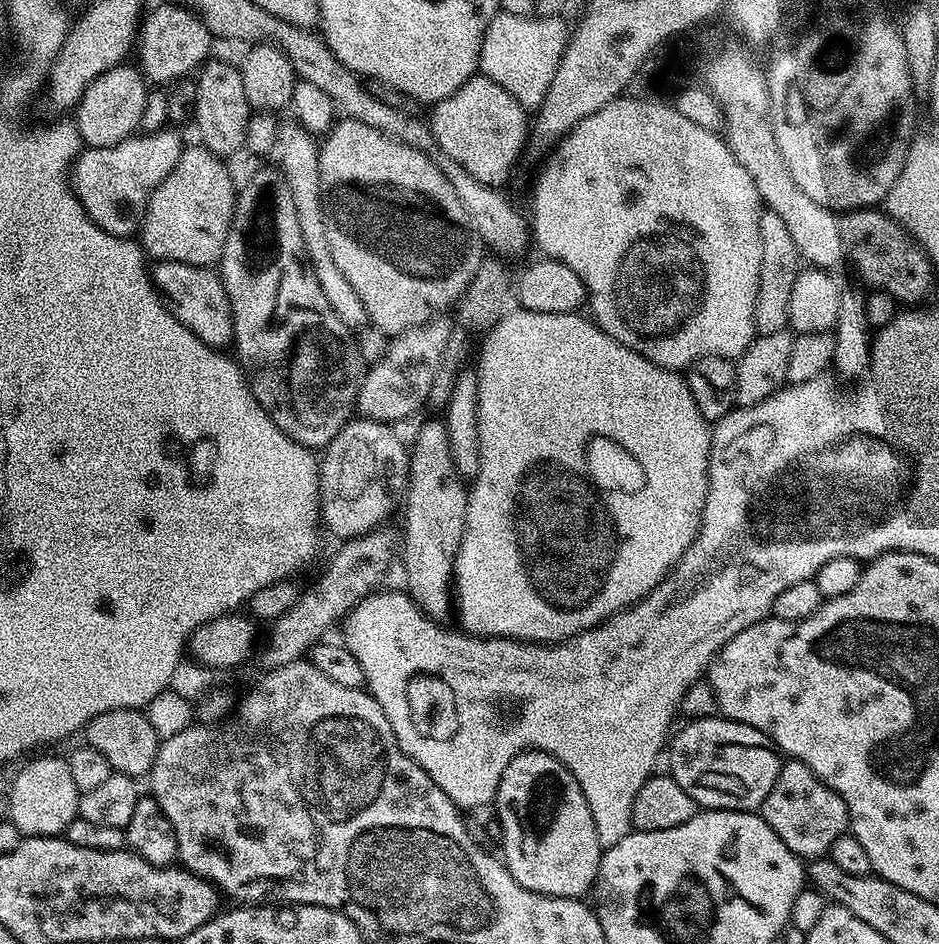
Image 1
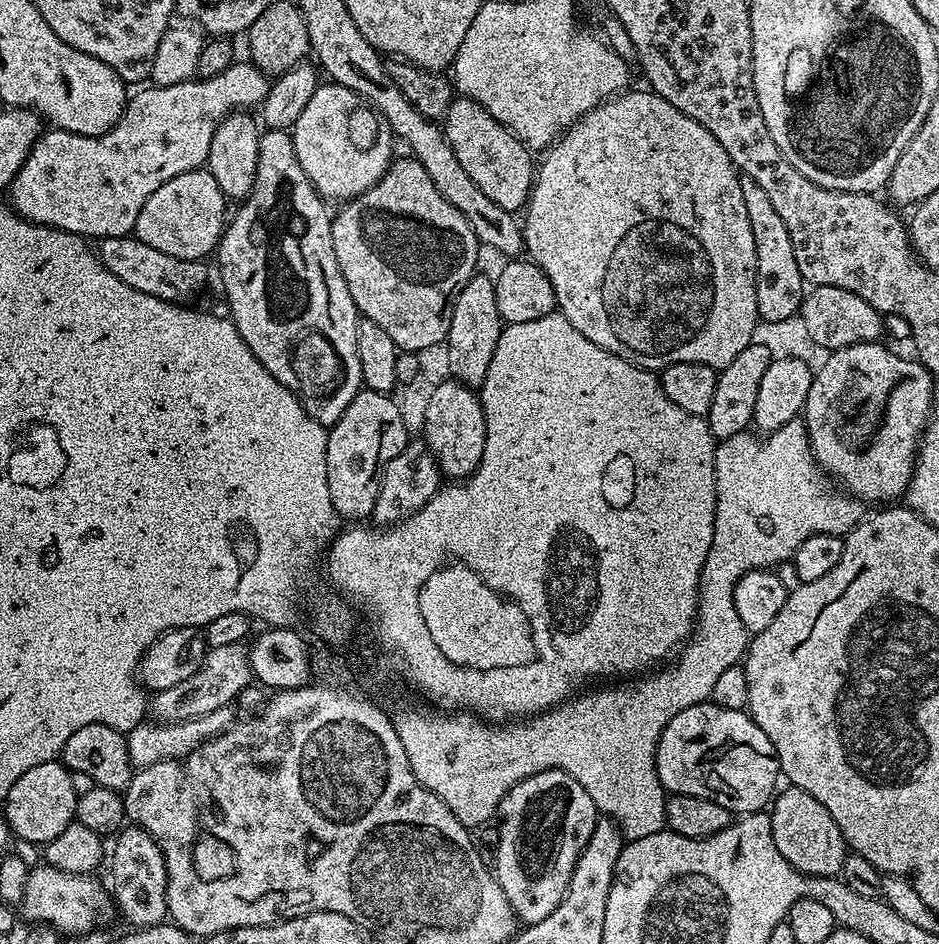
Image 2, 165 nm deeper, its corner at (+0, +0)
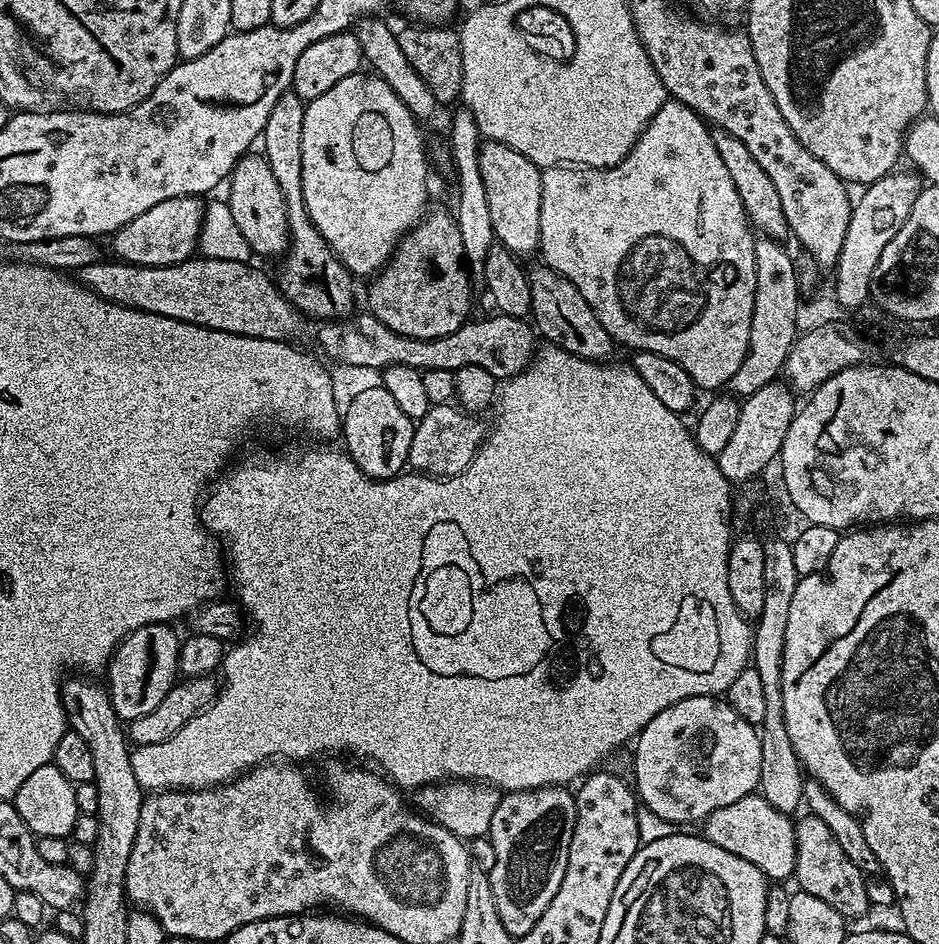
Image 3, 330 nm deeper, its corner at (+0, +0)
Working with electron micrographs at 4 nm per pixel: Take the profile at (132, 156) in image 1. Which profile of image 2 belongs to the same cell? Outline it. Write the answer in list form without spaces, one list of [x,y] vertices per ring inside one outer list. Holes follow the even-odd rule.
[[[233,62],[220,74],[204,79],[191,78],[177,85],[144,86],[124,106],[122,118],[106,134],[83,136],[73,132],[48,130],[36,139],[26,162],[12,180],[10,207],[25,220],[41,226],[61,228],[85,238],[127,236],[136,227],[136,219],[150,194],[170,178],[207,165],[210,138],[217,124],[232,113],[252,110],[264,103],[270,80],[251,62]]]

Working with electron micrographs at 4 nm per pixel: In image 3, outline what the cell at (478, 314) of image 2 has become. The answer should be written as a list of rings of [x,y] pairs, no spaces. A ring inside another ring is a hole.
[[[459,110],[452,116],[452,125],[448,128],[448,141],[446,147],[452,153],[451,165],[456,168],[456,184],[460,187],[460,197],[456,200],[456,208],[454,207],[454,215],[456,225],[458,226],[458,234],[462,234],[462,250],[467,267],[470,269],[471,275],[476,278],[483,277],[484,263],[486,262],[486,254],[490,254],[490,246],[496,240],[494,234],[494,226],[490,222],[490,206],[486,203],[486,186],[482,186],[482,169],[478,167],[478,154],[480,153],[480,145],[482,137],[478,130],[478,122],[474,120],[474,114],[467,110]]]

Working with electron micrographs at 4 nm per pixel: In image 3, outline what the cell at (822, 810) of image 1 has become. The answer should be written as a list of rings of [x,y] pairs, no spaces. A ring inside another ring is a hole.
[[[804,814],[801,820],[795,821],[796,826],[796,870],[794,880],[797,880],[799,891],[806,894],[814,894],[814,898],[822,898],[838,914],[845,918],[852,916],[864,916],[870,912],[870,905],[866,898],[866,886],[864,873],[846,858],[842,846],[834,839],[834,834],[822,822],[822,818],[811,814]]]

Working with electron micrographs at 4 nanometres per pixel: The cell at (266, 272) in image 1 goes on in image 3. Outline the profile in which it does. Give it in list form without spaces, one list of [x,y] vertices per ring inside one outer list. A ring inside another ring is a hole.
[[[286,91],[278,102],[274,102],[274,110],[270,110],[270,118],[266,118],[264,135],[262,137],[262,155],[268,159],[270,170],[274,170],[274,179],[284,195],[286,210],[288,211],[288,250],[284,253],[278,275],[280,293],[294,305],[305,317],[313,316],[316,322],[331,322],[343,320],[353,311],[352,283],[354,277],[348,267],[341,262],[330,250],[326,238],[314,226],[310,214],[306,210],[306,202],[302,198],[302,118],[304,117],[305,101],[298,93]]]

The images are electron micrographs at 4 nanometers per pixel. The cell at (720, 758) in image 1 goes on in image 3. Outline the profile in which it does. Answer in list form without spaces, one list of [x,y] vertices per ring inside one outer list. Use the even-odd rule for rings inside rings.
[[[714,696],[686,698],[658,714],[634,741],[634,791],[647,811],[674,826],[703,822],[714,810],[759,789],[762,746],[759,731]]]

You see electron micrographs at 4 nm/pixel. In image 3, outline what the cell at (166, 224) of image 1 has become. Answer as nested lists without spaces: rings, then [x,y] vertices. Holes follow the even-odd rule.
[[[198,196],[166,198],[166,202],[150,206],[146,214],[138,214],[134,222],[126,222],[126,226],[111,233],[111,255],[126,264],[139,264],[141,268],[170,266],[193,259],[198,248],[200,222],[205,207],[205,201]]]

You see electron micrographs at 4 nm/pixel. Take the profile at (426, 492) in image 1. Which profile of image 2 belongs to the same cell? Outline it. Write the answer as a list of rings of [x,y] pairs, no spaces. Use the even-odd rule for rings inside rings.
[[[449,378],[442,382],[426,405],[422,439],[434,454],[441,473],[448,478],[467,478],[482,462],[482,450],[486,446],[486,418],[480,397],[473,389]]]

